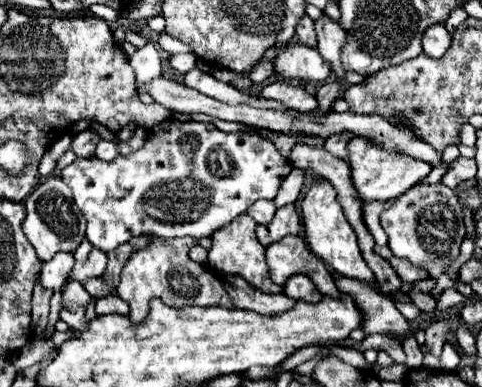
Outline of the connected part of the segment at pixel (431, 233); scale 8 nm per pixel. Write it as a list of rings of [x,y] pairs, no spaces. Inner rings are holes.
[[[417,184],[399,196],[387,210],[381,212],[381,226],[389,236],[389,248],[395,256],[407,258],[417,266],[423,266],[431,278],[437,280],[433,290],[435,298],[439,292],[453,288],[455,282],[443,272],[459,254],[459,246],[465,238],[463,208],[457,192],[445,184]]]

